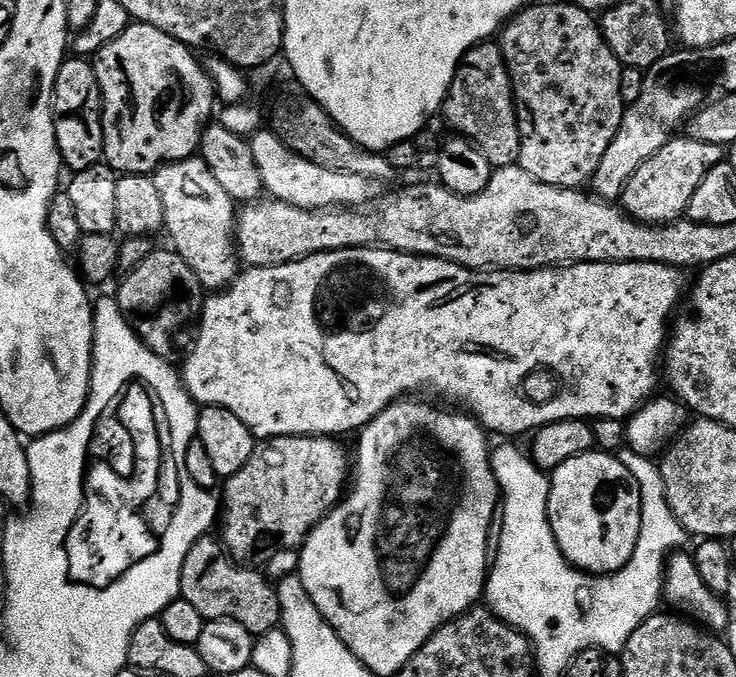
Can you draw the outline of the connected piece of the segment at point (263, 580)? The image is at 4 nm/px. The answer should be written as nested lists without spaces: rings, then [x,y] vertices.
[[[205,534],[190,546],[190,554],[186,554],[186,562],[182,566],[182,578],[180,579],[180,596],[202,614],[205,622],[210,620],[233,620],[242,622],[246,630],[250,630],[253,638],[259,638],[273,631],[281,623],[280,603],[273,581],[263,571],[255,572],[252,566],[236,563],[227,552],[223,543],[215,535]]]

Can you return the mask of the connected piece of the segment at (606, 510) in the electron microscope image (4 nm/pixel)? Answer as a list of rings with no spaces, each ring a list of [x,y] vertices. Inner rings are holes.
[[[601,450],[582,452],[562,462],[551,473],[548,486],[548,521],[569,564],[589,574],[611,574],[630,562],[642,530],[642,498],[630,470],[615,455]]]

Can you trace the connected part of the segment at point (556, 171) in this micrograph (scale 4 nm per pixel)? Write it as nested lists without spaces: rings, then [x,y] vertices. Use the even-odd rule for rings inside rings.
[[[533,2],[505,23],[498,43],[512,79],[512,101],[516,104],[520,131],[518,167],[543,184],[583,189],[602,162],[602,154],[606,154],[610,142],[614,142],[626,107],[620,93],[624,68],[605,42],[597,17],[574,2]]]

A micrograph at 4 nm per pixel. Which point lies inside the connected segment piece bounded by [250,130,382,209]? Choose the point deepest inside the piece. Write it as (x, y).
(288, 177)

